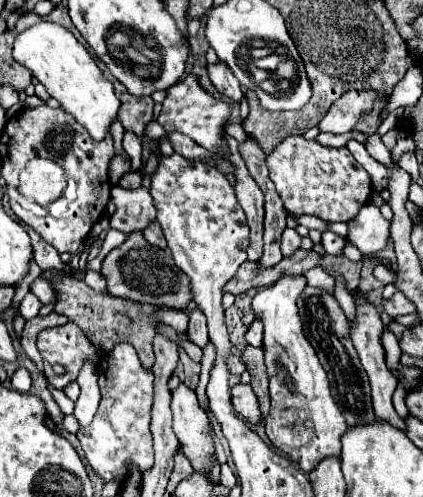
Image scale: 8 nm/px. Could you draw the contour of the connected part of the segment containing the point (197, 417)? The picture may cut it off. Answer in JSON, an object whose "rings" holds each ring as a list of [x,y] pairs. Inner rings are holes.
{"rings":[[[179,383],[179,387],[171,391],[171,411],[173,431],[183,445],[183,453],[189,457],[193,469],[209,473],[211,459],[215,457],[209,419],[199,407],[195,391],[185,383]]]}

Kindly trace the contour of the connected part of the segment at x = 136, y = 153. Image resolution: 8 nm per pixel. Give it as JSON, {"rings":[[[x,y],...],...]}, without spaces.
{"rings":[[[125,131],[125,137],[123,137],[123,149],[125,149],[125,153],[129,155],[129,159],[131,159],[131,169],[139,169],[141,167],[141,141],[139,141],[139,137],[135,137],[133,133],[129,133],[129,131]]]}

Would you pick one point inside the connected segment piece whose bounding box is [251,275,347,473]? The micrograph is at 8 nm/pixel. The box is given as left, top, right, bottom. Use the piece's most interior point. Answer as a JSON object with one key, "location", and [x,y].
{"location":[305,423]}

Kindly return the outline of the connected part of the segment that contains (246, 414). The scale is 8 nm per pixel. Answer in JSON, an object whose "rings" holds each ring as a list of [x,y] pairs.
{"rings":[[[237,383],[231,387],[231,397],[233,397],[233,409],[239,417],[251,421],[251,423],[259,423],[261,421],[261,413],[259,413],[259,405],[257,405],[257,397],[251,389],[249,383]]]}

